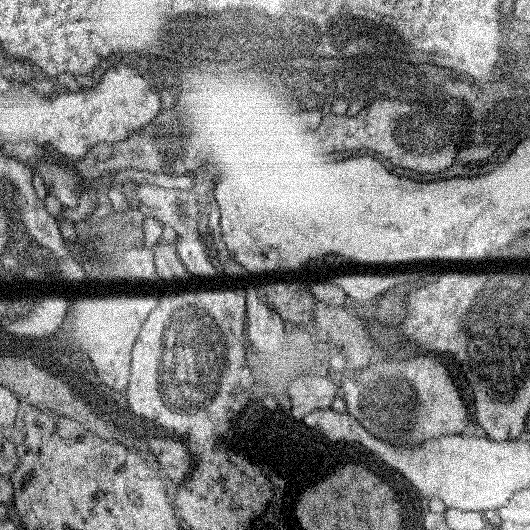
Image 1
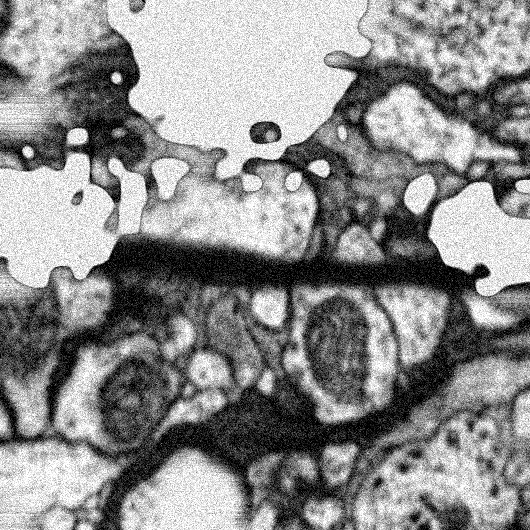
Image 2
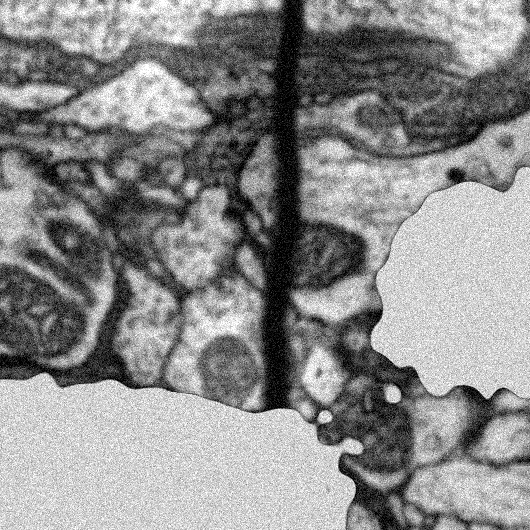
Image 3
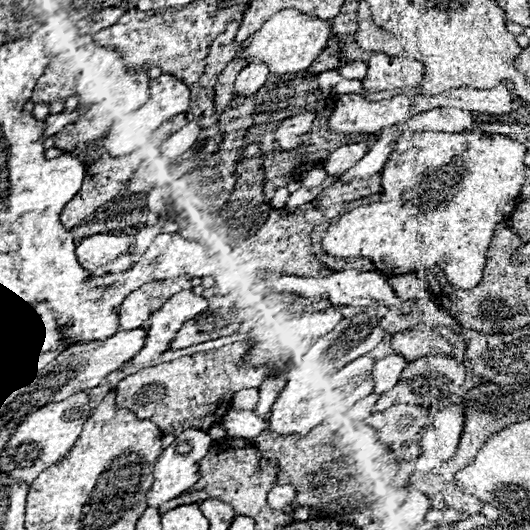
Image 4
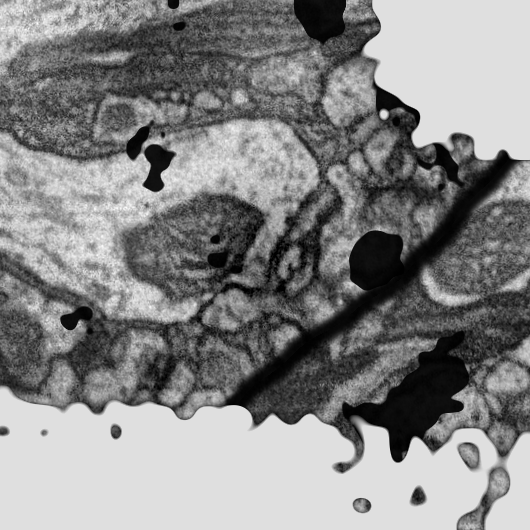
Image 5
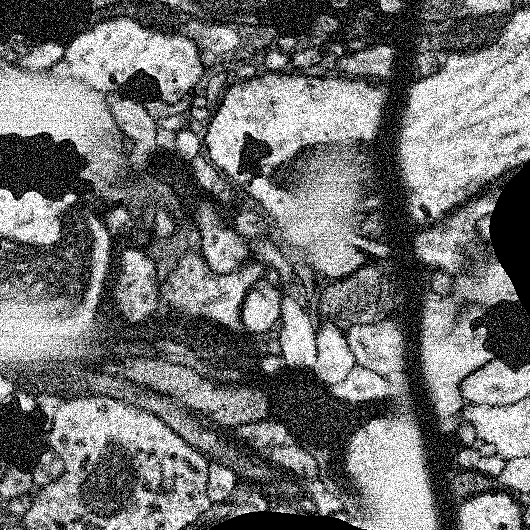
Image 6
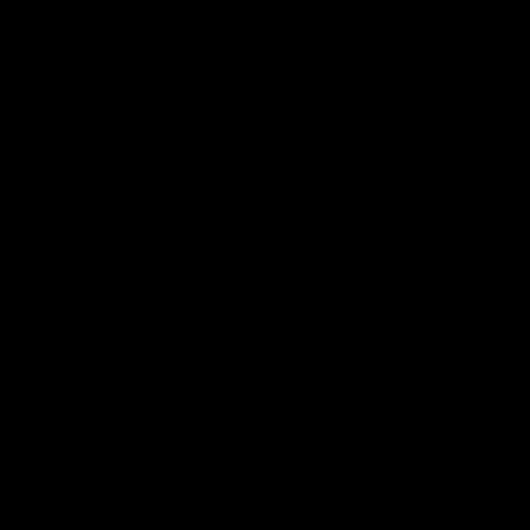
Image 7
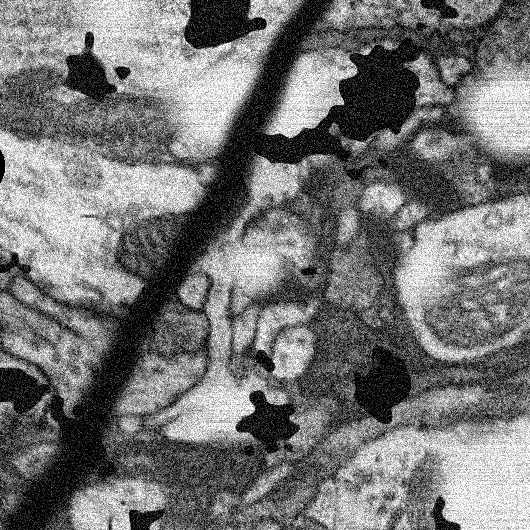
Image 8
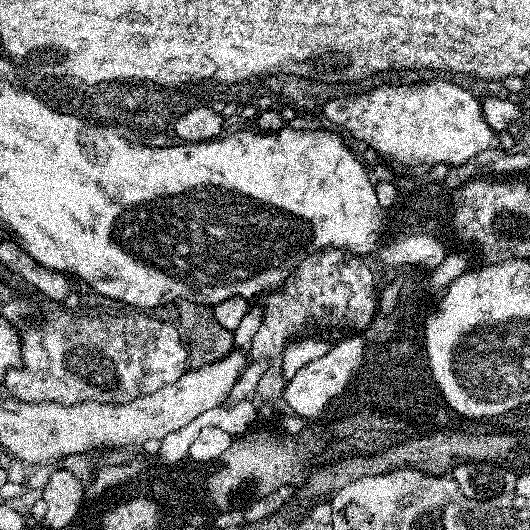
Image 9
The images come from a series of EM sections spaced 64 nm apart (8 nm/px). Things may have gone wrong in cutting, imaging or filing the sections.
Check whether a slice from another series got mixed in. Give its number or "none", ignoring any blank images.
4

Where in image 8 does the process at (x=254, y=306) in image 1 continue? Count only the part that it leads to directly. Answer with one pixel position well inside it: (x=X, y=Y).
(x=297, y=350)

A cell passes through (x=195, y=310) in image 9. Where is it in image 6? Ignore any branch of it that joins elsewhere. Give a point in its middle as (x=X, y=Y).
(x=353, y=302)

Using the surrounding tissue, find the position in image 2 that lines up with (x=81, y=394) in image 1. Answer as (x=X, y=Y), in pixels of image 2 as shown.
(x=448, y=391)

